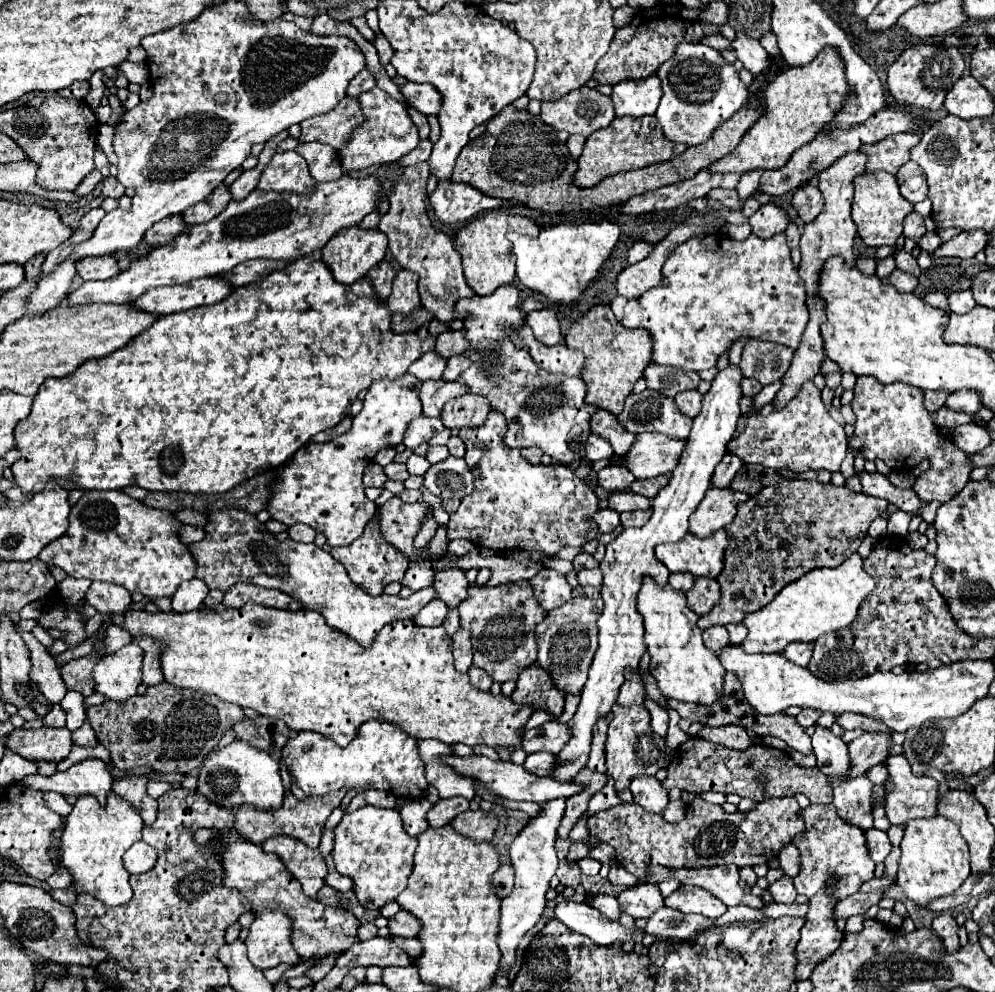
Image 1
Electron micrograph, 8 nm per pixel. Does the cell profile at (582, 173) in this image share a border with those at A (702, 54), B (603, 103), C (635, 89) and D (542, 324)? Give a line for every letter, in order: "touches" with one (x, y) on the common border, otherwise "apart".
A: touches (665, 135)
B: touches (600, 127)
C: touches (634, 117)
D: apart

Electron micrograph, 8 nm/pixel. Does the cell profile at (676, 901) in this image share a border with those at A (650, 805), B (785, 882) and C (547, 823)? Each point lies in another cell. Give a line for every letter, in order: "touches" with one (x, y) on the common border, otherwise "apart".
A: apart
B: apart
C: apart

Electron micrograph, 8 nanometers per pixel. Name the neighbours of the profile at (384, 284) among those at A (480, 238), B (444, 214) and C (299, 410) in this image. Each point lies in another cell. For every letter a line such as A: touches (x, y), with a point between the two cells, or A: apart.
A: apart
B: apart
C: touches (374, 290)

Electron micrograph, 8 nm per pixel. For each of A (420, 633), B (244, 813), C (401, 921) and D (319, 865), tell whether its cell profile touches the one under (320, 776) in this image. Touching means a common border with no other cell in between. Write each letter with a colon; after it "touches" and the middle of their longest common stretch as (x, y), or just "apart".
A: touches (357, 731)
B: touches (327, 793)
C: apart
D: apart

